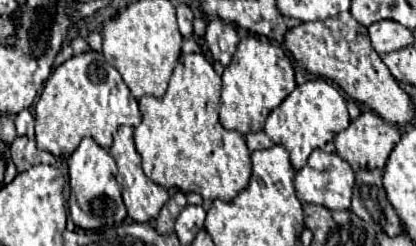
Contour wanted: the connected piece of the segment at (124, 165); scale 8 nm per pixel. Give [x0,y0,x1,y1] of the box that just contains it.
[110,125,168,223]

